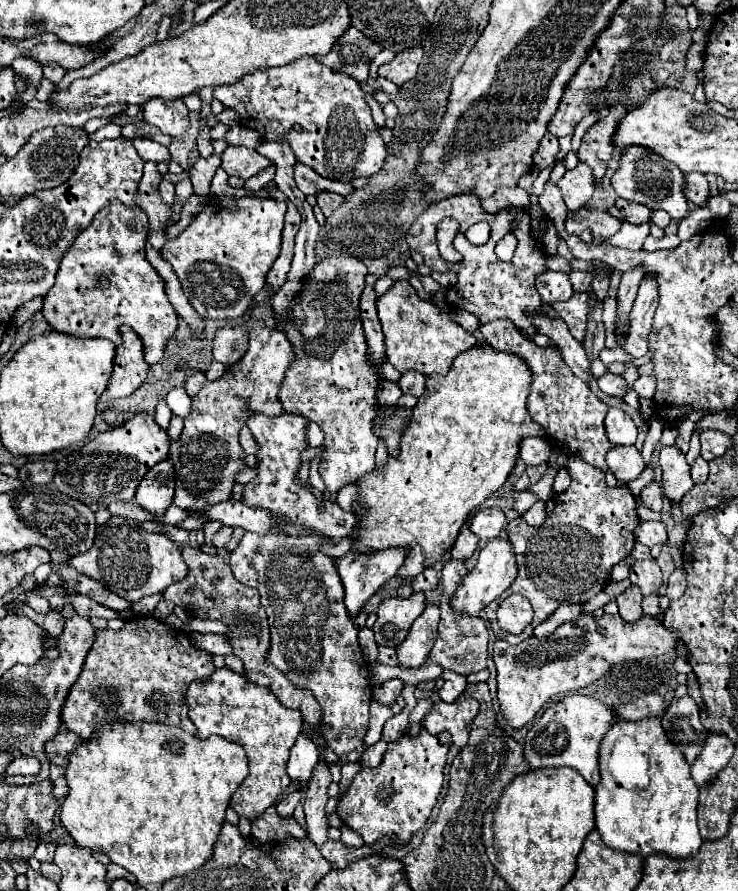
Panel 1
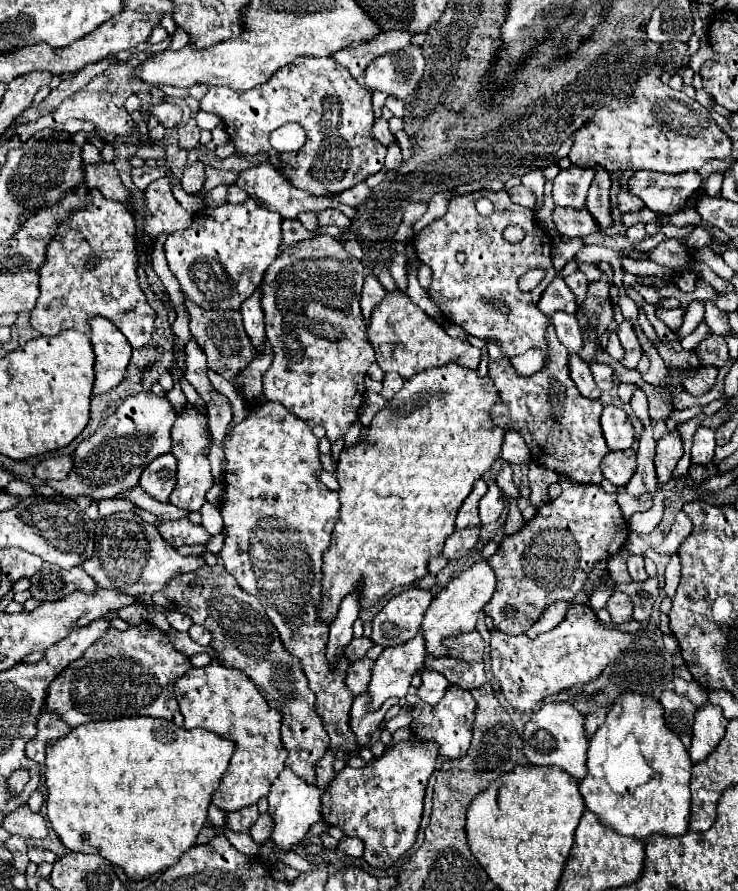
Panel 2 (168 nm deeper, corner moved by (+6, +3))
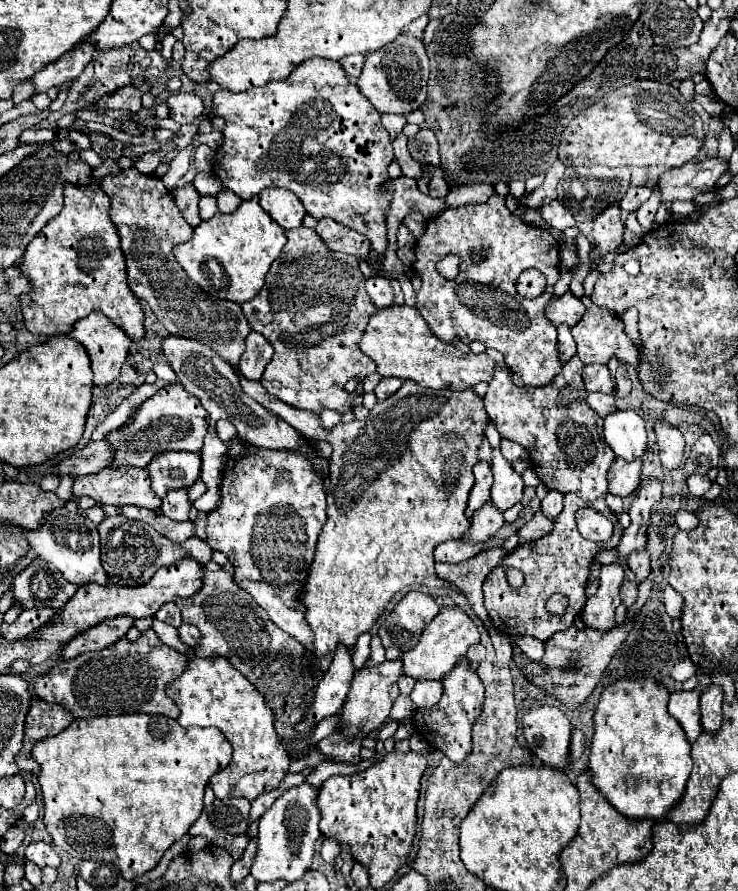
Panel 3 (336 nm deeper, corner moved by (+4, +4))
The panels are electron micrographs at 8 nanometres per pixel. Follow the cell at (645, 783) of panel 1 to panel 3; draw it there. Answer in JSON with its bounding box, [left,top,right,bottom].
[589,679,691,821]

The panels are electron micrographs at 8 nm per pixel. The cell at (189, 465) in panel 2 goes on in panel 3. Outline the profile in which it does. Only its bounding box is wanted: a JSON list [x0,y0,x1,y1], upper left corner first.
[161,489,189,521]

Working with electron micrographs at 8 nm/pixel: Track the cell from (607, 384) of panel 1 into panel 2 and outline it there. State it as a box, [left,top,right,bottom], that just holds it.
[589,362,613,392]

